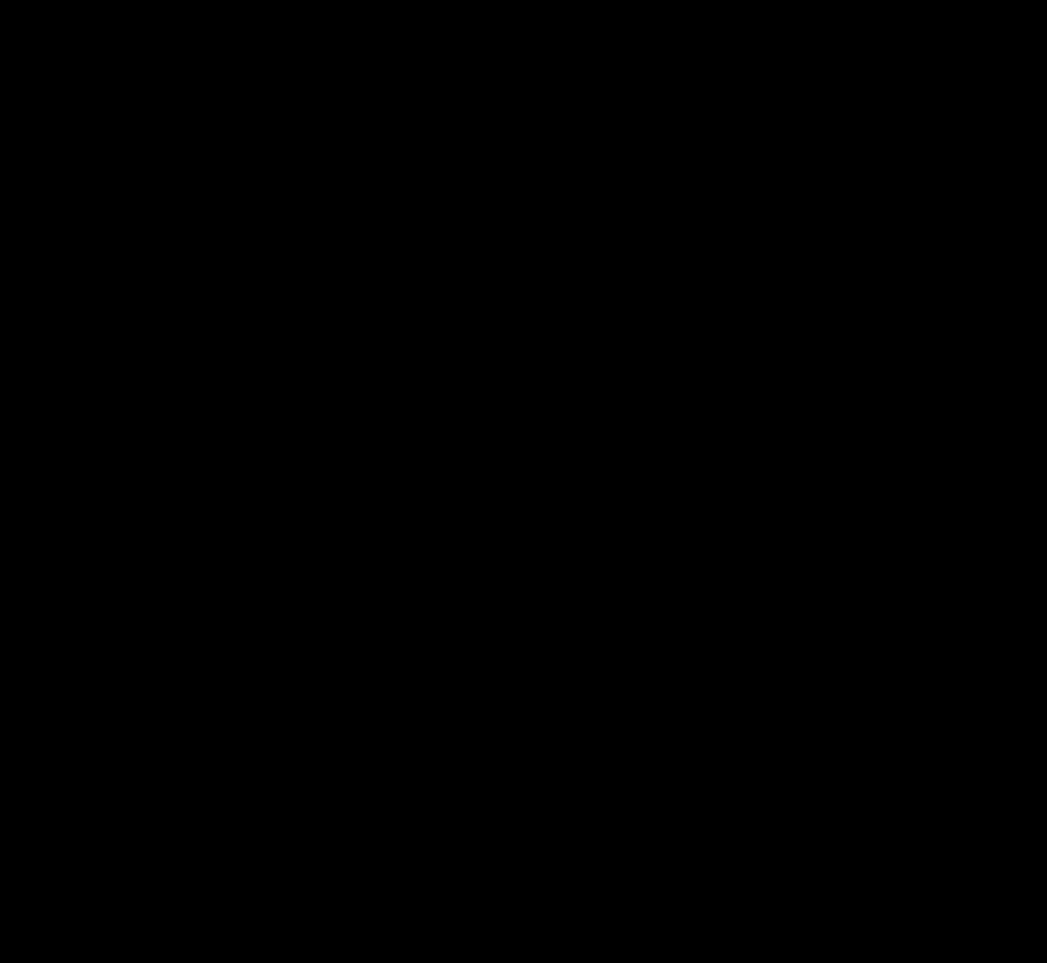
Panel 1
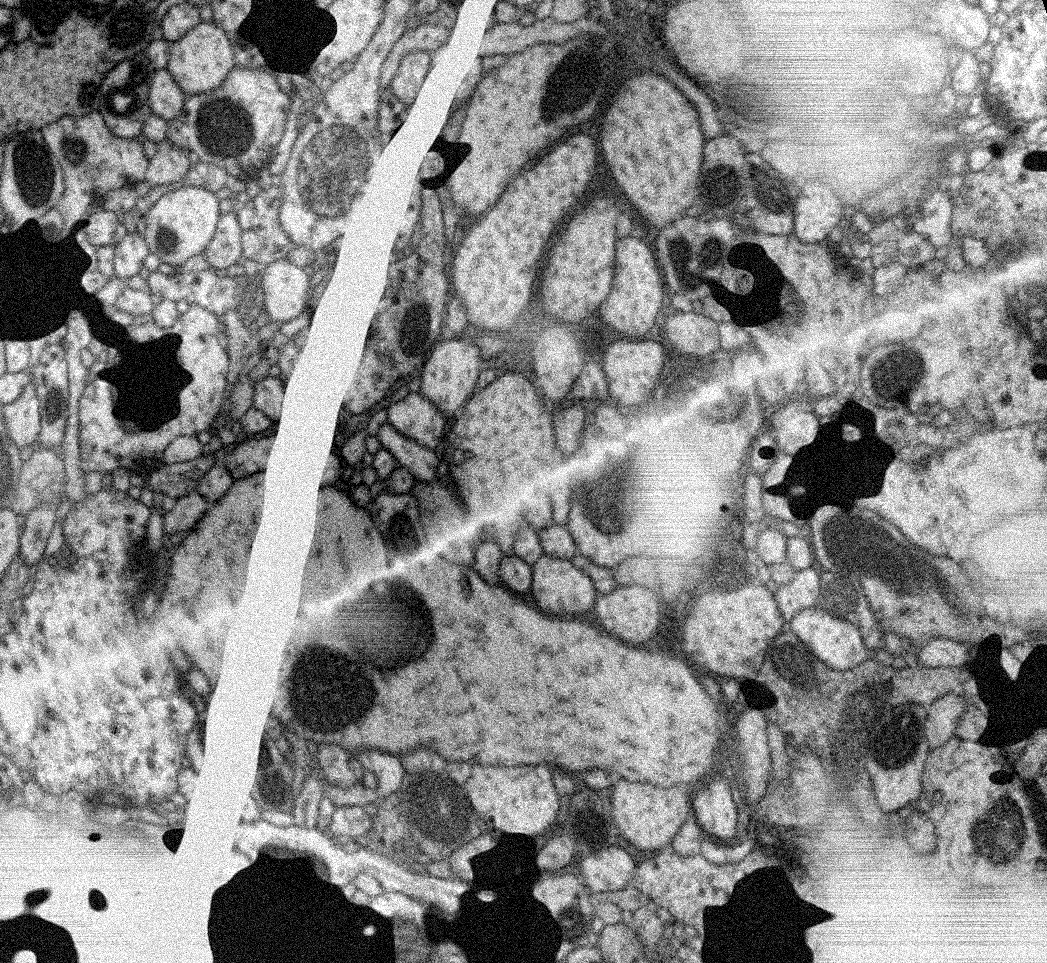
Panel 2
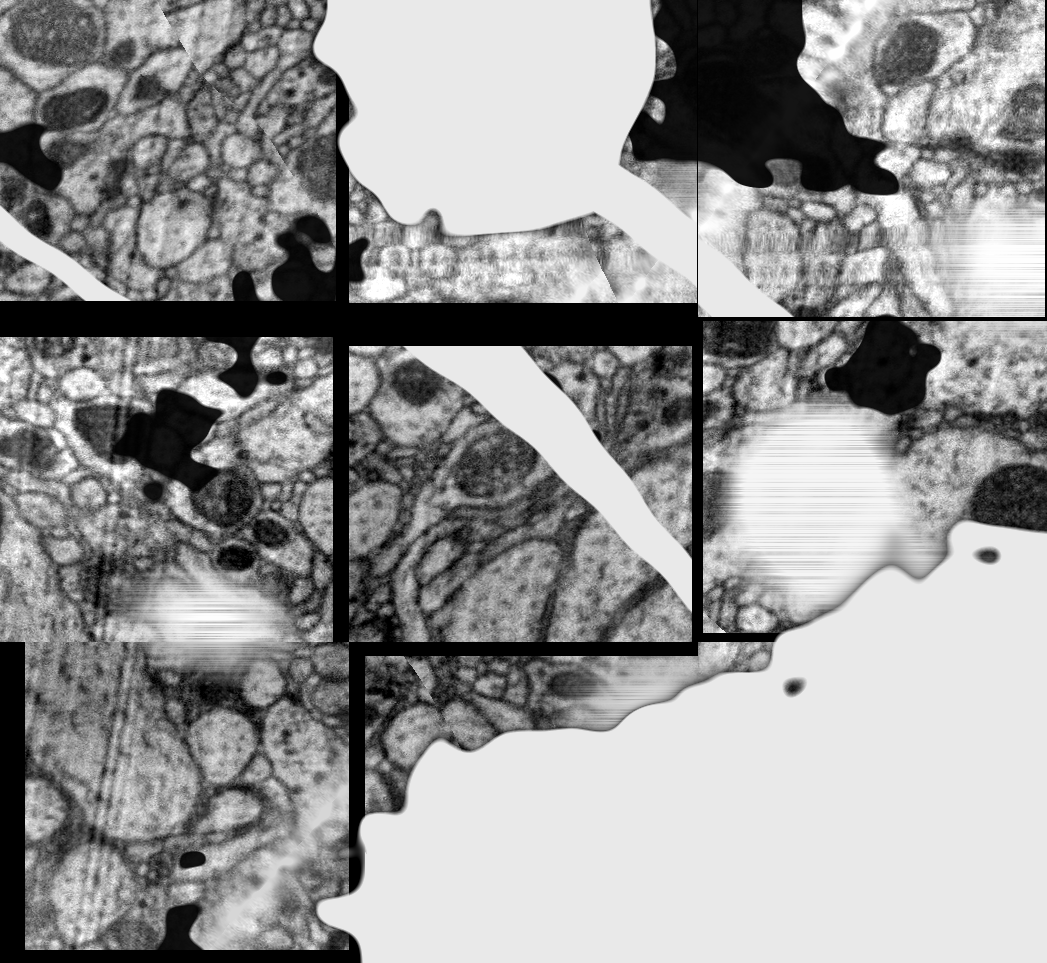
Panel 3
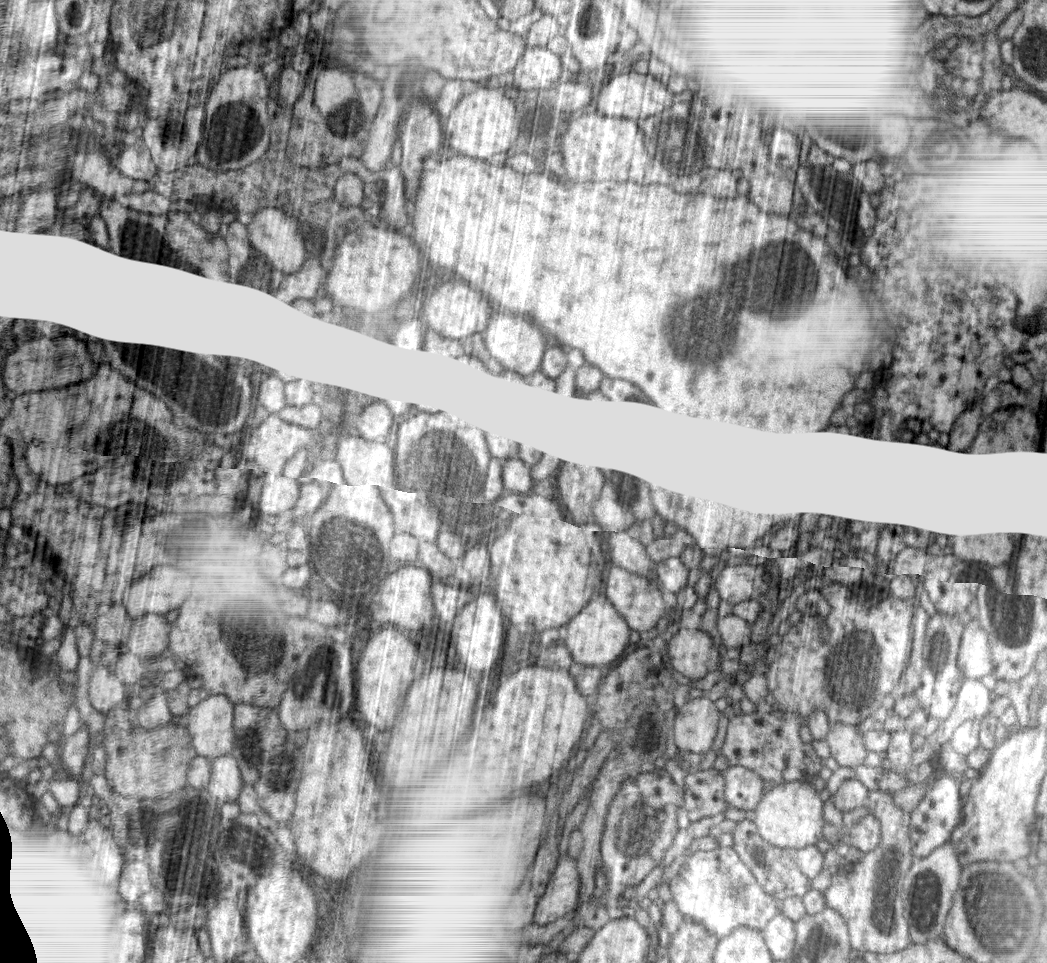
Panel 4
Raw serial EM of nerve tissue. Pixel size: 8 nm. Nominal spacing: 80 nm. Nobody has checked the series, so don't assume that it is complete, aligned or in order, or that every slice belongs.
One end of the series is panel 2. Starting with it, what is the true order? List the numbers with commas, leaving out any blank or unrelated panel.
2, 3, 4

